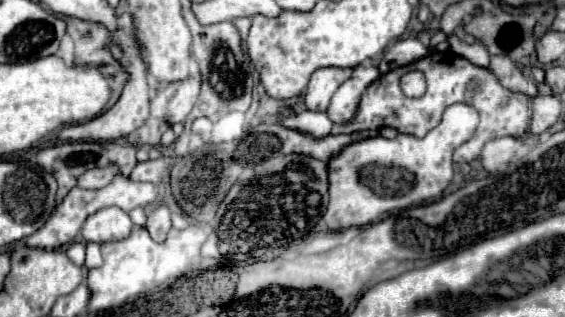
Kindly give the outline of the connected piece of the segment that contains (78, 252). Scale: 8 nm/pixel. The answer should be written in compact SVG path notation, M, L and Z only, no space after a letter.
M74 243L74 245L68 249L68 257L70 257L76 265L84 265L86 245L84 245L84 243Z

